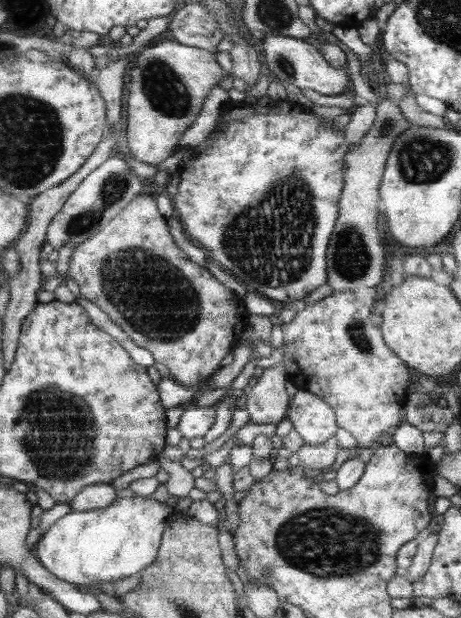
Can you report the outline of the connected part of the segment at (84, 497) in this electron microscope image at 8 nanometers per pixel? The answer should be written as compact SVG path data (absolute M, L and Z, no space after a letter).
M108 483L87 485L78 496L68 502L72 512L93 511L104 509L114 504L118 498L117 489Z

